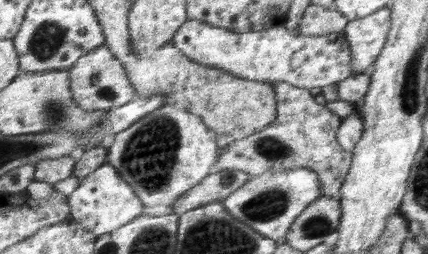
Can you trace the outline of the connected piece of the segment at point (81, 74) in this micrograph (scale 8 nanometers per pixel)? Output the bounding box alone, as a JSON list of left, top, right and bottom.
[68,44,138,111]

